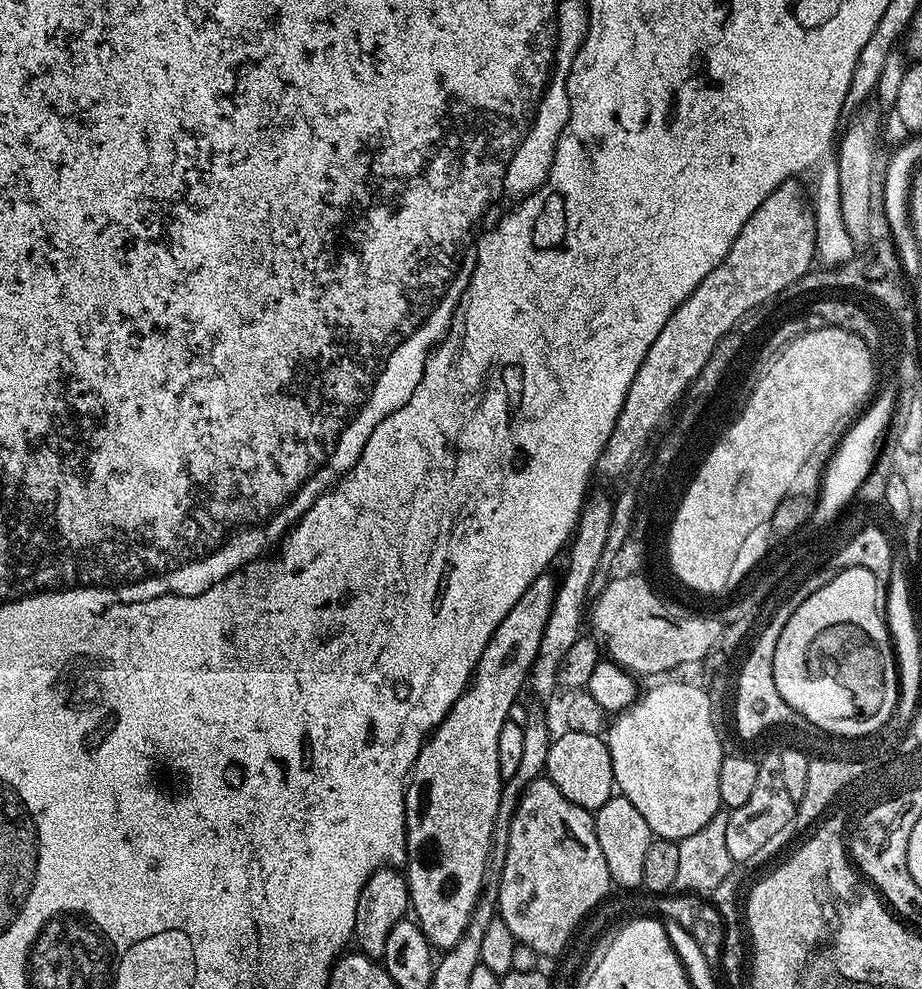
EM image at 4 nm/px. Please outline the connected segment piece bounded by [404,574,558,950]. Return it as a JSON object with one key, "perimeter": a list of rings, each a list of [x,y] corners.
{"perimeter":[[[552,574],[534,578],[534,582],[526,586],[526,594],[522,594],[522,598],[514,602],[510,614],[506,614],[506,618],[498,622],[498,630],[494,630],[490,642],[486,642],[486,650],[482,650],[482,658],[478,658],[478,666],[468,682],[468,689],[458,698],[458,702],[454,702],[446,718],[442,718],[439,726],[424,741],[406,781],[404,821],[408,843],[408,898],[414,919],[433,949],[454,948],[470,922],[471,912],[480,900],[480,893],[484,891],[484,875],[489,875],[490,872],[489,856],[494,820],[498,812],[500,791],[505,783],[500,779],[498,770],[498,734],[502,734],[502,726],[513,715],[512,707],[515,706],[520,691],[529,683],[532,663],[540,652],[542,634],[554,606],[557,587],[557,577],[552,577]]]}

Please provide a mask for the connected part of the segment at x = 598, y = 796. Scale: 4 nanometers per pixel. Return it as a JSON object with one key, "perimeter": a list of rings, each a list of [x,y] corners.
{"perimeter":[[[569,730],[562,732],[549,746],[547,779],[552,780],[554,786],[558,786],[558,790],[570,798],[570,802],[589,810],[602,807],[614,794],[612,759],[607,743],[596,734],[574,733]]]}

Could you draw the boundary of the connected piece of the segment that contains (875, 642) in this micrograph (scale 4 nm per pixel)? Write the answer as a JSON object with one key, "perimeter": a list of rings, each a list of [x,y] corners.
{"perimeter":[[[860,568],[840,570],[794,610],[790,622],[782,627],[778,646],[774,646],[774,686],[778,686],[778,694],[782,694],[801,718],[832,736],[868,736],[887,720],[891,721],[896,711],[898,672],[894,667],[894,645],[889,639],[886,616],[877,591],[870,571]]]}

